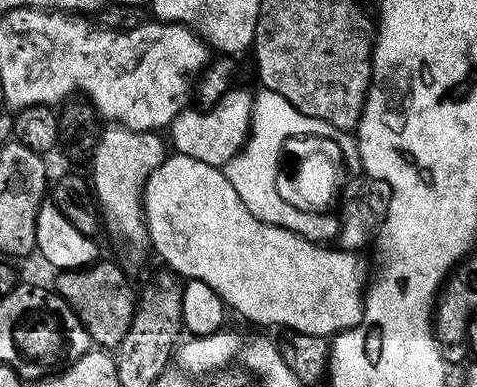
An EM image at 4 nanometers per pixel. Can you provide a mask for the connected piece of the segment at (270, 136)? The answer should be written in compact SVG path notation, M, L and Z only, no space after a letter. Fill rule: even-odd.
M262 88L254 96L254 109L251 111L250 134L246 144L239 150L238 155L225 164L224 171L228 182L232 182L232 190L240 194L240 202L252 210L256 218L265 224L280 226L284 230L292 230L300 238L310 240L313 244L325 245L337 241L339 217L330 210L310 211L300 209L286 202L277 189L277 174L279 163L283 159L284 149L289 141L304 136L332 138L338 141L340 152L352 172L359 171L360 162L357 139L347 131L340 131L320 118L302 114L292 106L283 95L274 93L268 88Z

